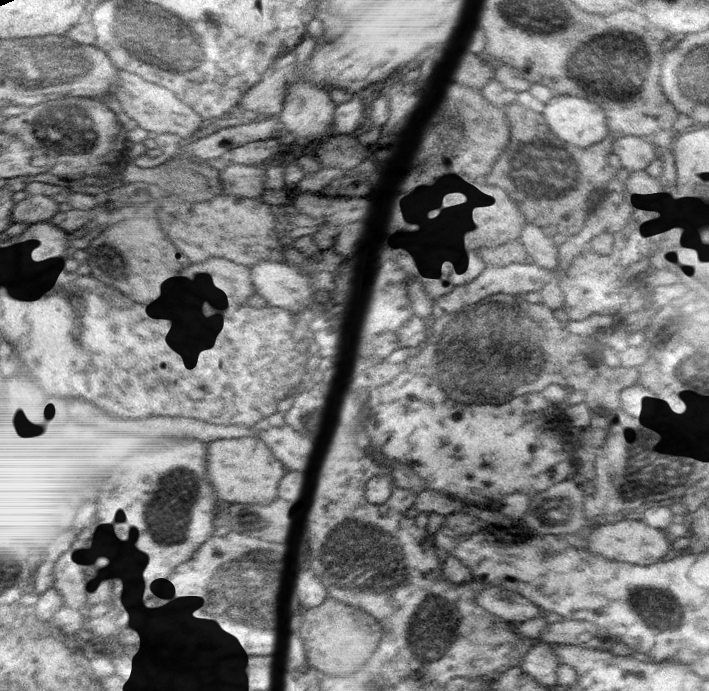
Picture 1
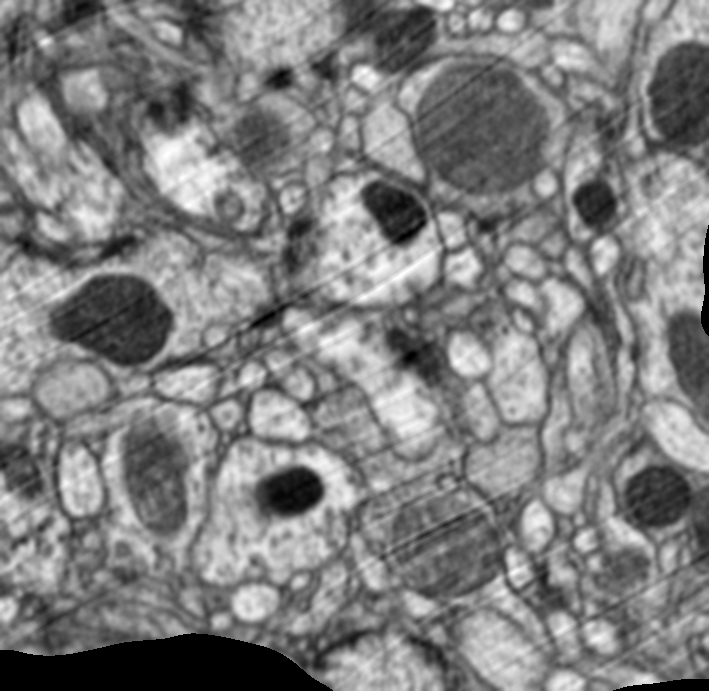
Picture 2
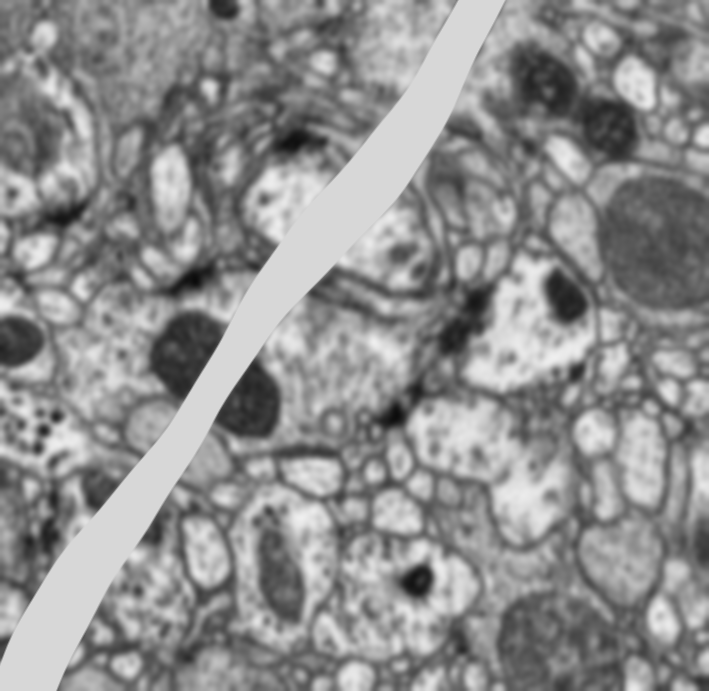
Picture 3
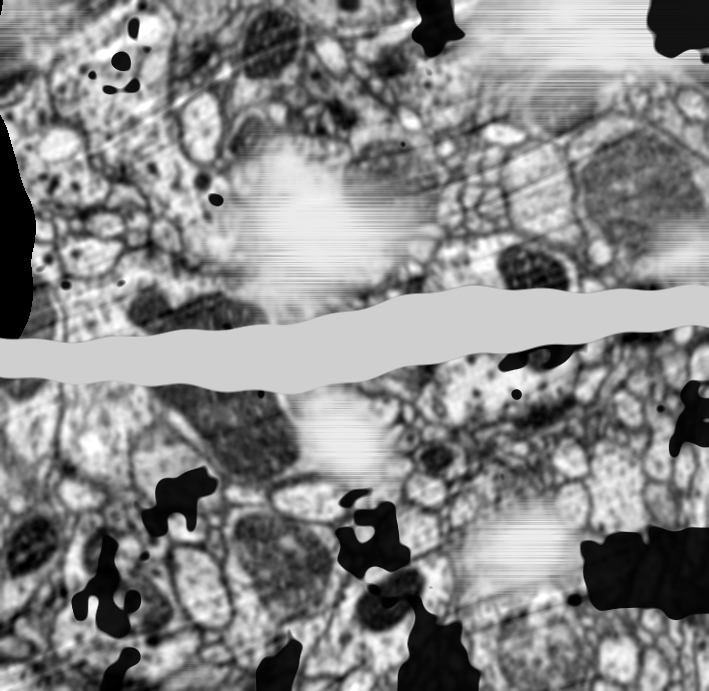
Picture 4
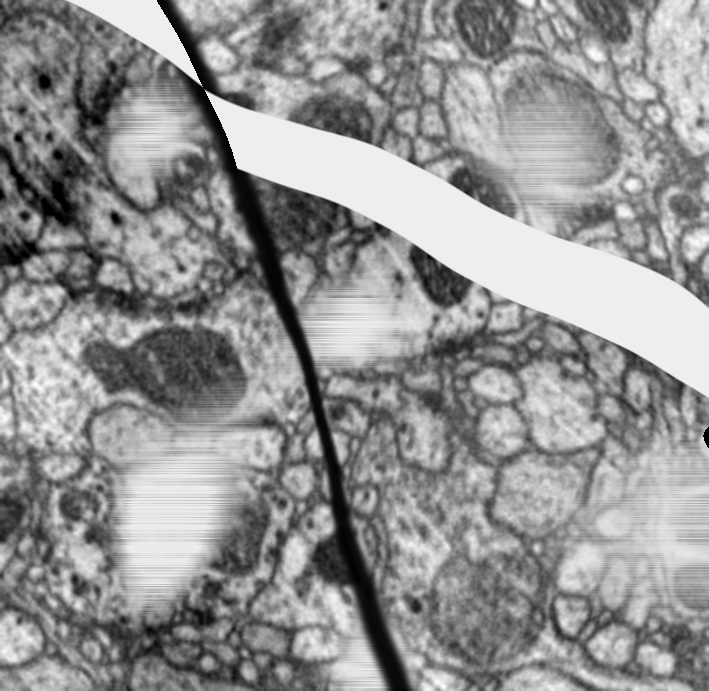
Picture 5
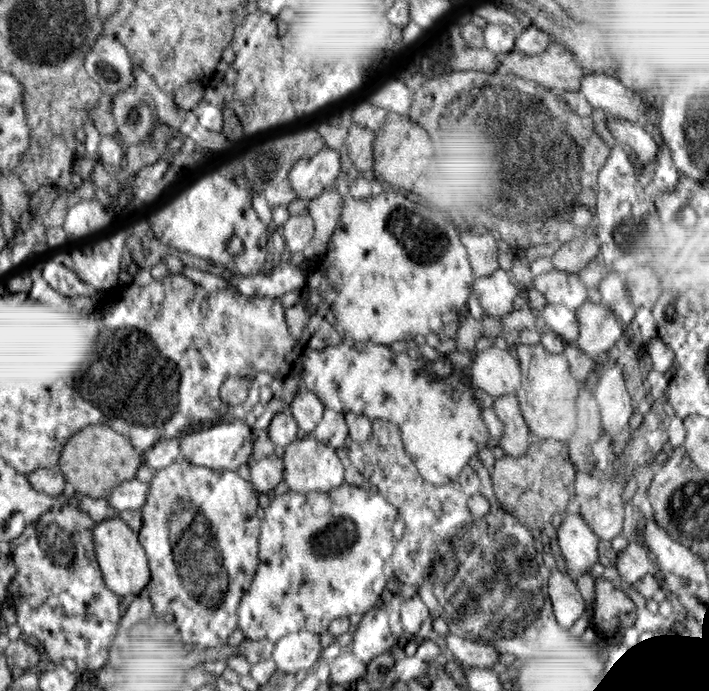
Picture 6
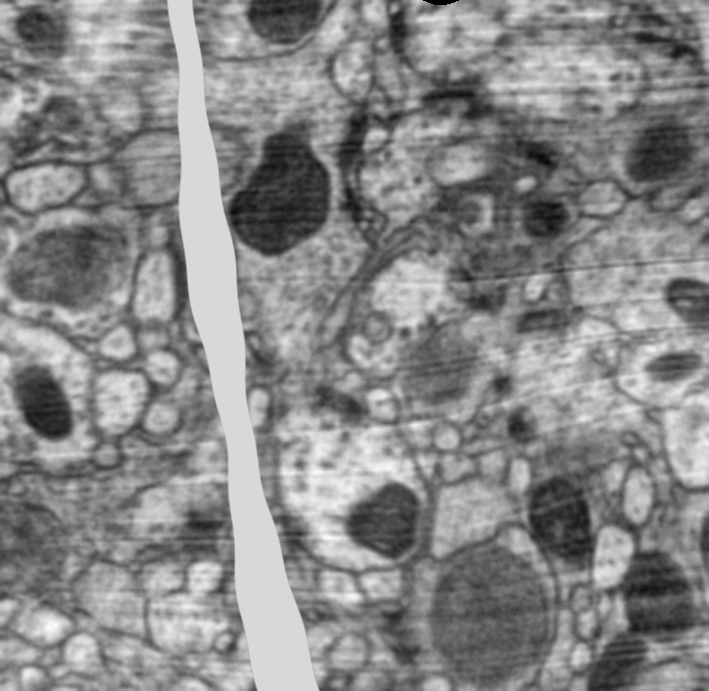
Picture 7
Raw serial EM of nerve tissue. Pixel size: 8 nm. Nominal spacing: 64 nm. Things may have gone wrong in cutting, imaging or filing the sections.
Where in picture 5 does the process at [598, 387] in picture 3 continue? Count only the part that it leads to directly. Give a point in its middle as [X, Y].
[506, 319]

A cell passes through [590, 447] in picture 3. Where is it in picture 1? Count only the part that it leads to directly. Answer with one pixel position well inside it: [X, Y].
[281, 285]

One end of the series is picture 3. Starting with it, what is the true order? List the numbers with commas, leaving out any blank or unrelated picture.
3, 6, 2, 7, 5, 4, 1

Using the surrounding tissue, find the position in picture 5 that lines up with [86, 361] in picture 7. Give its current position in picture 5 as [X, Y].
[314, 506]

